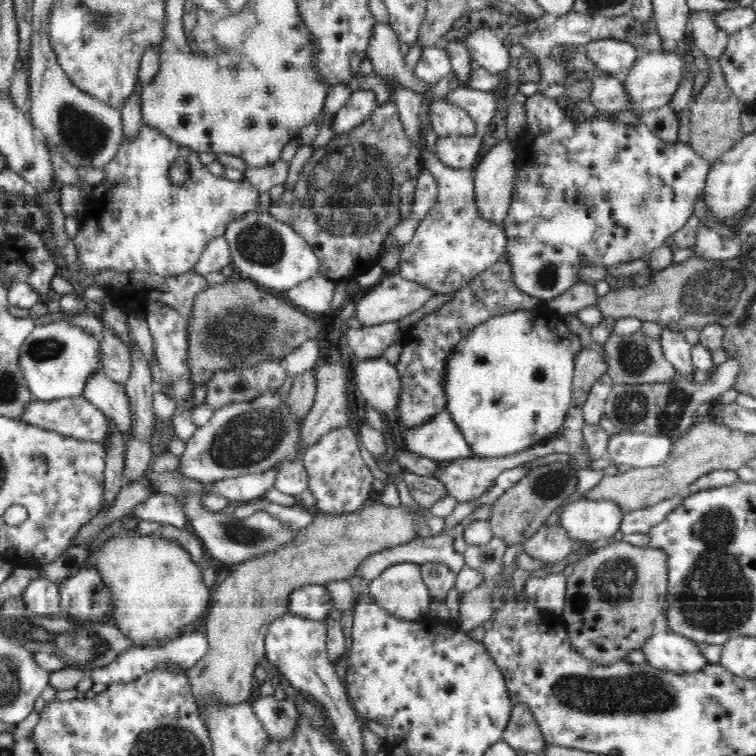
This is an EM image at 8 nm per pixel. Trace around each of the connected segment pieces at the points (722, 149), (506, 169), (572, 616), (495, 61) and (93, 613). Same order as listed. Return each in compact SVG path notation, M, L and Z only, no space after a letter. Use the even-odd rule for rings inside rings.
M711 60L709 65L710 81L689 104L691 114L689 116L688 145L697 156L712 165L724 153L728 153L732 146L736 146L740 138L743 138L742 125L740 124L740 114L742 114L743 109L742 102L734 97L732 90L729 90L728 85L726 85L724 73L719 62Z
M507 138L494 144L488 154L483 153L481 160L474 167L475 199L481 218L486 218L486 221L494 225L503 225L512 202L512 181L515 174L516 146Z
M614 541L595 550L573 565L574 572L567 577L566 602L558 619L568 632L572 649L596 666L625 661L628 652L642 651L654 632L656 618L667 612L668 557L664 550L653 546L638 547L625 541Z
M483 25L477 30L473 30L467 35L465 40L462 40L465 47L468 49L471 58L490 73L500 74L506 70L510 64L510 55L508 55L509 47L503 43L503 38L494 27Z
M81 569L76 575L57 583L60 615L75 620L98 621L112 613L111 590L103 584L96 569Z

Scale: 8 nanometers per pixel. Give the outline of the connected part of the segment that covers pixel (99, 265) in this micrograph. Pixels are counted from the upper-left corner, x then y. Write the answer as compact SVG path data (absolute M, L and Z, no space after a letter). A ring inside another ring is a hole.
M140 124L140 134L135 138L124 138L120 151L111 164L102 168L104 179L92 188L92 194L84 200L83 219L79 232L73 238L78 251L78 263L82 273L95 275L101 269L113 268L117 272L132 270L175 277L194 268L200 260L206 244L214 238L224 236L226 228L236 220L258 207L259 190L244 178L234 182L232 178L213 175L198 159L198 153L161 136L157 130ZM184 158L188 164L188 178L180 185L168 178L168 172L176 161Z

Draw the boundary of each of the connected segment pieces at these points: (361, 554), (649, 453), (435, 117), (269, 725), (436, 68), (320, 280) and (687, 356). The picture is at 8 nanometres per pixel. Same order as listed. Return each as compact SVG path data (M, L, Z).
M373 501L366 504L366 508L360 508L353 513L340 514L340 516L317 513L306 528L298 531L296 538L290 544L282 546L280 550L266 557L249 559L246 563L231 569L231 574L210 590L211 606L205 622L208 652L186 671L200 718L204 721L205 706L208 706L212 698L220 699L225 706L234 706L248 701L254 688L256 664L260 662L262 656L265 656L265 638L268 628L276 618L284 617L284 614L289 613L288 602L291 602L291 595L296 590L312 584L326 587L328 582L347 580L348 576L354 575L357 568L374 554L392 549L392 546L408 545L412 540L420 538L418 518L420 518L418 510L410 508L406 514L403 505L390 508Z
M620 432L610 436L606 456L621 469L662 464L674 441L665 435Z
M438 99L429 106L429 124L437 138L446 136L472 136L478 132L477 124L466 110L458 105Z
M260 694L259 697L252 703L253 710L271 738L282 742L294 736L298 728L298 712L293 695L289 694L283 700L278 700L274 694Z
M440 43L424 47L415 67L415 76L429 85L438 83L452 72L448 51Z
M318 274L285 290L285 298L302 311L329 316L333 312L330 304L334 298L334 285L335 281Z
M663 329L659 338L666 360L672 364L680 377L690 378L695 372L691 359L692 345L675 329Z

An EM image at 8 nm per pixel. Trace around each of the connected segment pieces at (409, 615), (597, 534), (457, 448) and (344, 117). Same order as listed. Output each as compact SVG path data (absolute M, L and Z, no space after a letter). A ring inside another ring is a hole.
M408 562L394 564L390 568L386 568L376 580L372 580L368 585L365 598L388 611L392 616L408 621L419 621L426 614L429 614L430 593L428 587L424 584L420 565L418 564Z
M581 498L561 512L559 525L569 538L596 544L614 538L624 515L616 503L592 502Z
M446 409L431 422L402 432L400 446L430 461L452 461L466 459L472 455L472 449L466 445L464 435L456 427L451 414Z
M357 90L352 93L346 104L332 118L332 129L338 136L347 133L354 126L362 125L372 117L376 110L376 96L370 90Z

